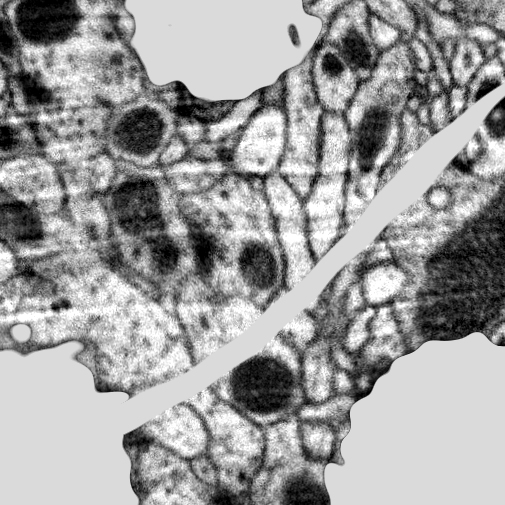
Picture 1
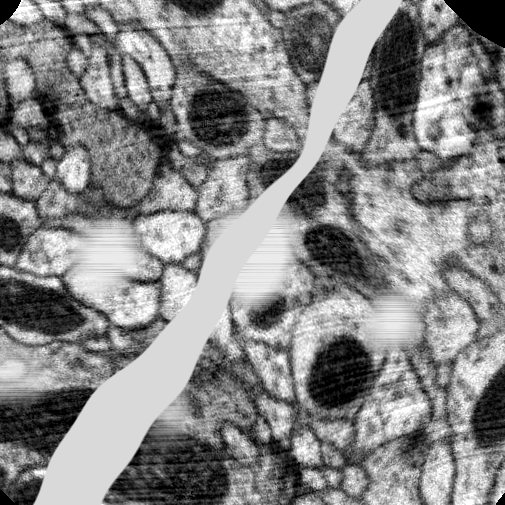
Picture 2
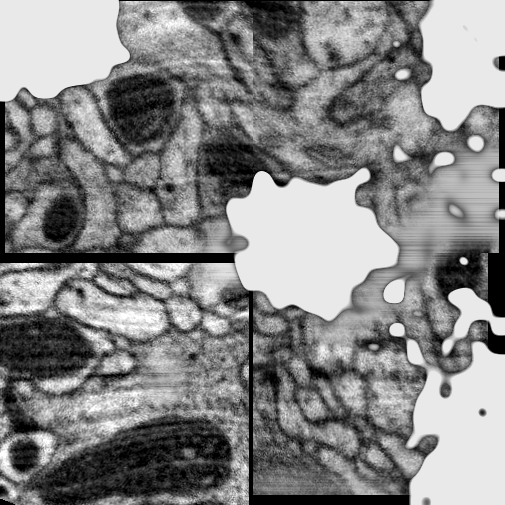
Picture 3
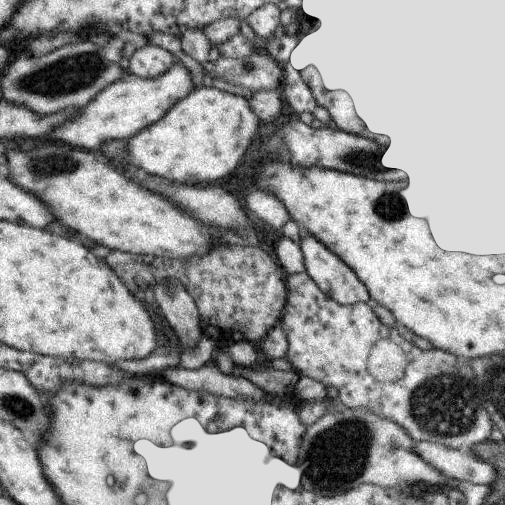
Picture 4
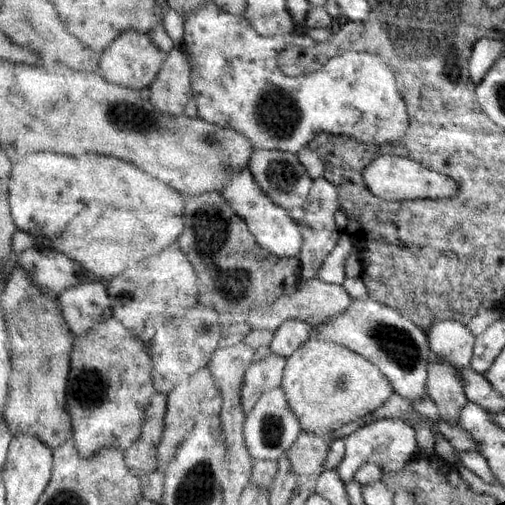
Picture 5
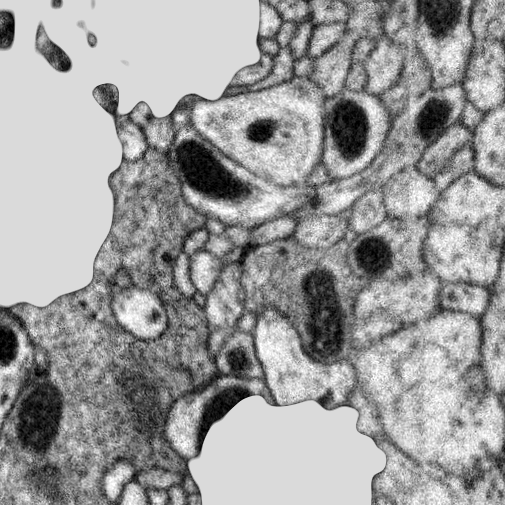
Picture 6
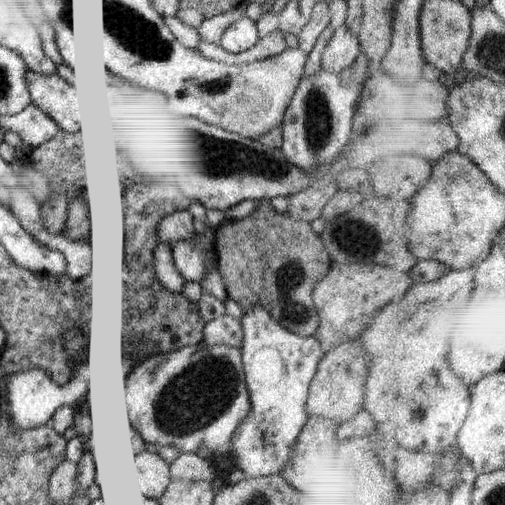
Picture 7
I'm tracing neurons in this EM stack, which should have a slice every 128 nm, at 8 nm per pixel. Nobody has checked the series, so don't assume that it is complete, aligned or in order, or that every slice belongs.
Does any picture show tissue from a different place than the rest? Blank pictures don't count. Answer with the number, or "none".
4

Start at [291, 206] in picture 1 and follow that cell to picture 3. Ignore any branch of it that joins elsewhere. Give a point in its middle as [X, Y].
[186, 314]

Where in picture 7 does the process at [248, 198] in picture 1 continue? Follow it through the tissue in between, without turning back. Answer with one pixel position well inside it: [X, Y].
[225, 331]

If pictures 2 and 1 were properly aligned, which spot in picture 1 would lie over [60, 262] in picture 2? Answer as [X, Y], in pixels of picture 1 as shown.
[336, 104]

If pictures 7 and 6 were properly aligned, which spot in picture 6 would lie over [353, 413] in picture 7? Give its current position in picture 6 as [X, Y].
[385, 443]

